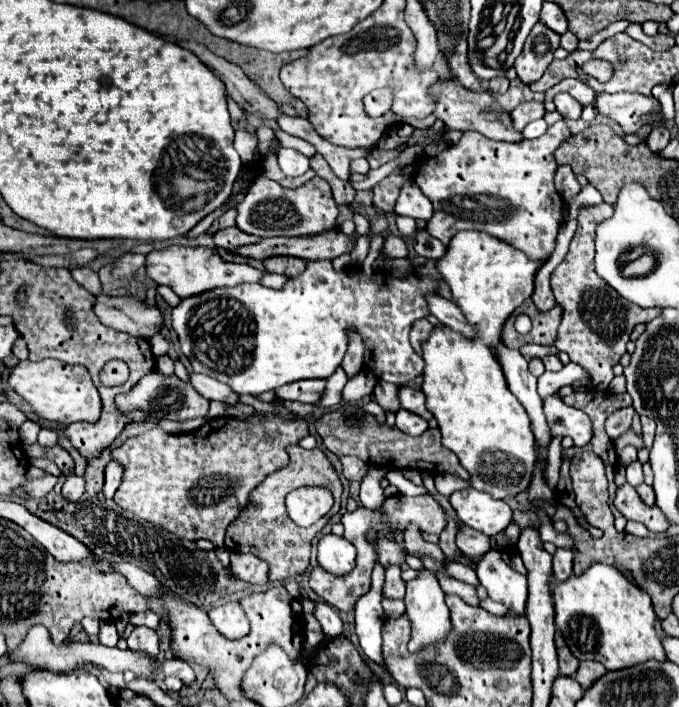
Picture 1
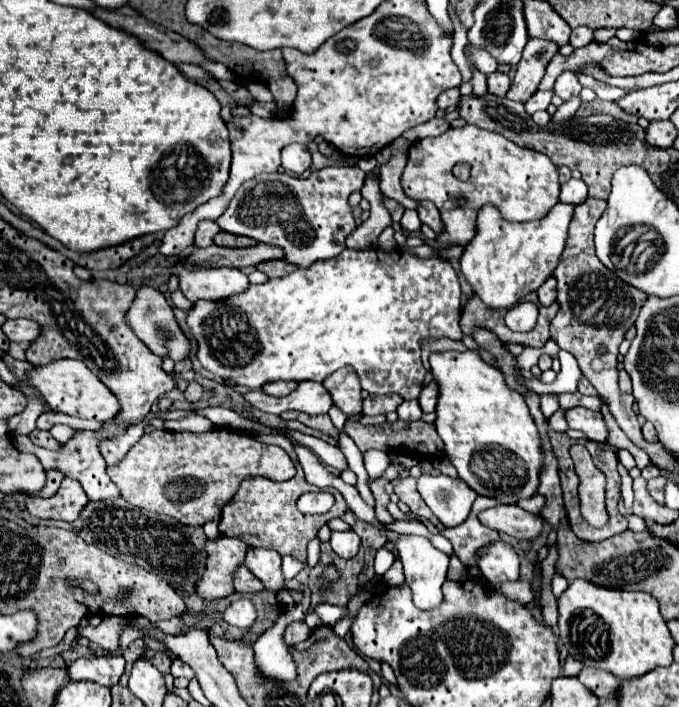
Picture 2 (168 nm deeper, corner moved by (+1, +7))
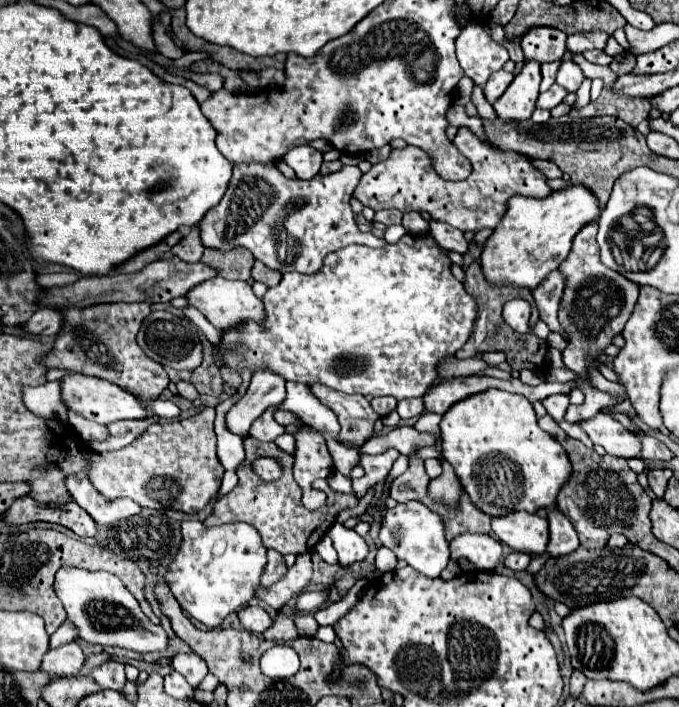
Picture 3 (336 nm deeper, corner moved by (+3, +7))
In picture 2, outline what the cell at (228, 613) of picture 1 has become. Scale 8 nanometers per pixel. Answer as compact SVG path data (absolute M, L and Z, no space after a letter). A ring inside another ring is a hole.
M241 597L237 601L233 601L225 611L223 611L223 621L239 627L239 629L247 629L255 623L257 619L257 611L253 607L253 603L247 597Z

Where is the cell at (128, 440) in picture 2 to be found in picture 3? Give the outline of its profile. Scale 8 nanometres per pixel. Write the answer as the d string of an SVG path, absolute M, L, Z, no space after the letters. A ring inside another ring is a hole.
M69 411L69 425L77 431L77 435L85 441L103 441L107 433L107 427L101 425L101 423L95 423L95 421L89 421L85 417L81 417L79 413L75 411Z

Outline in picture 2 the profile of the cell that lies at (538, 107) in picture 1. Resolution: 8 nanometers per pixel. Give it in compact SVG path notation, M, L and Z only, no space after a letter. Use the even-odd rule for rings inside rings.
M535 91L535 93L525 101L525 111L527 111L529 115L533 115L535 111L547 109L547 105L551 103L551 97L553 97L553 91Z

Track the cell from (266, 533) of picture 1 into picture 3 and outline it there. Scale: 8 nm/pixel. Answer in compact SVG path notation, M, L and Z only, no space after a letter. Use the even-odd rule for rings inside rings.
M245 437L243 439L245 445L245 461L237 467L237 477L239 483L235 485L233 491L229 491L227 495L221 495L211 511L211 515L205 519L205 525L213 527L213 525L223 525L223 523L233 523L233 521L245 521L251 523L253 527L257 527L257 531L261 531L263 537L263 545L267 549L275 549L281 555L293 553L293 555L301 555L311 551L321 537L329 531L329 527L335 523L337 515L343 509L355 507L359 501L353 495L345 495L345 493L337 493L333 491L327 481L315 481L313 489L319 489L327 495L327 503L321 509L309 511L307 507L303 507L301 503L301 487L293 481L293 457L285 451L281 451L275 443L261 443L253 437ZM259 457L271 457L277 459L283 475L277 481L263 481L251 467L251 463ZM325 529L325 531L323 531Z

